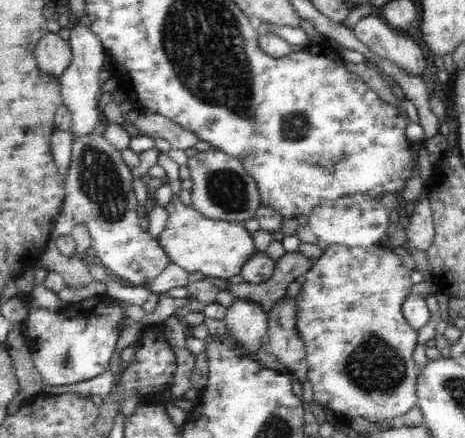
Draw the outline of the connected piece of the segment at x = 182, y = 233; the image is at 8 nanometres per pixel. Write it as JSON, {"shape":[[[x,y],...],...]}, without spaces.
{"shape":[[[174,195],[172,200],[166,204],[166,211],[168,211],[168,224],[166,228],[159,234],[158,243],[161,244],[162,249],[166,251],[166,255],[170,262],[181,266],[186,272],[201,272],[205,278],[232,278],[239,274],[242,264],[254,256],[257,252],[252,241],[252,234],[244,227],[243,222],[236,222],[229,220],[212,220],[200,214],[193,206],[188,207],[180,201],[179,195]]]}

